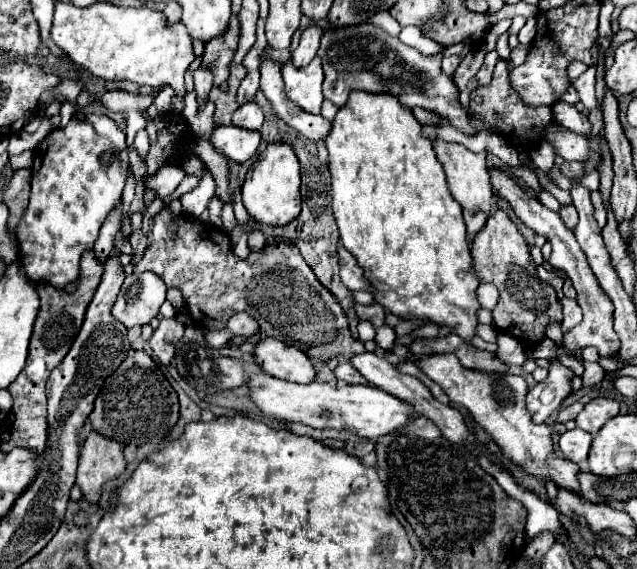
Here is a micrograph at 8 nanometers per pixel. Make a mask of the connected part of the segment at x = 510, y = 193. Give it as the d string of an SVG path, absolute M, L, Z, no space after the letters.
M492 168L492 170L490 170L490 182L492 182L494 194L500 196L500 198L504 198L504 200L508 200L508 204L514 208L516 216L518 216L528 228L532 228L536 234L544 236L544 238L552 244L550 264L552 264L554 268L564 270L564 272L570 276L572 286L574 286L576 292L578 292L578 304L580 304L580 308L584 310L584 320L582 320L576 328L572 328L570 332L564 334L564 346L566 346L568 350L572 350L572 352L576 352L578 348L584 348L584 346L594 346L594 348L600 352L600 356L608 356L608 354L614 356L616 350L618 350L618 344L620 344L620 340L618 340L618 336L616 336L616 332L614 332L614 328L612 328L612 324L614 324L614 318L612 318L614 306L612 306L610 298L600 290L598 280L596 280L594 272L592 272L590 266L588 266L586 254L582 252L582 248L580 248L580 244L576 242L574 234L564 226L564 222L558 218L558 214L556 214L554 210L550 210L550 208L546 208L544 204L540 204L532 194L528 194L528 192L526 192L512 176L508 176L504 170Z

